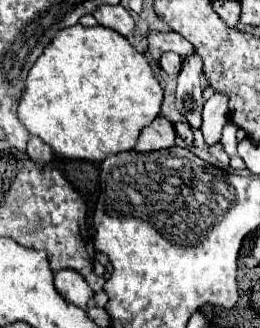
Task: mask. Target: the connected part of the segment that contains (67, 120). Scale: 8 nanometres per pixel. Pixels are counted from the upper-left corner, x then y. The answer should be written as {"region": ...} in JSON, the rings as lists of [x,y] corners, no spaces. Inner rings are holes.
{"region":[[[69,26],[65,28],[63,32],[59,32],[51,44],[43,50],[43,54],[37,58],[37,62],[33,64],[33,68],[29,70],[29,76],[25,80],[25,90],[23,90],[23,96],[19,100],[19,108],[17,108],[17,118],[23,122],[23,126],[29,130],[31,136],[37,136],[41,138],[45,144],[51,146],[51,150],[61,156],[61,158],[79,158],[79,160],[91,160],[91,162],[101,162],[105,160],[109,154],[117,154],[117,152],[125,152],[125,150],[131,150],[137,142],[137,136],[139,132],[149,126],[157,116],[159,116],[159,110],[161,110],[161,102],[163,102],[163,90],[147,62],[147,58],[143,54],[139,54],[129,42],[127,38],[123,38],[119,32],[111,30],[111,28],[105,28],[105,26]]]}

